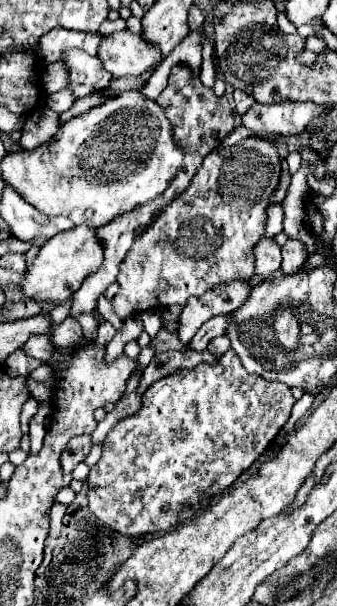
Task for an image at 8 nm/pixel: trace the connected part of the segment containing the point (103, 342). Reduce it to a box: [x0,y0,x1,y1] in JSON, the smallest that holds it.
[95,321,117,346]

